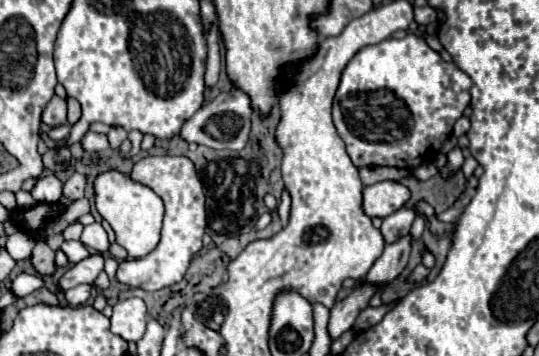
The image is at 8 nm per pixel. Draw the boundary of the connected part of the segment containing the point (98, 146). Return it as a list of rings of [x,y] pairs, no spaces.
[[[88,132],[84,138],[82,138],[82,146],[86,152],[108,152],[110,150],[110,142],[108,142],[108,136],[106,134],[96,134],[96,132]]]

